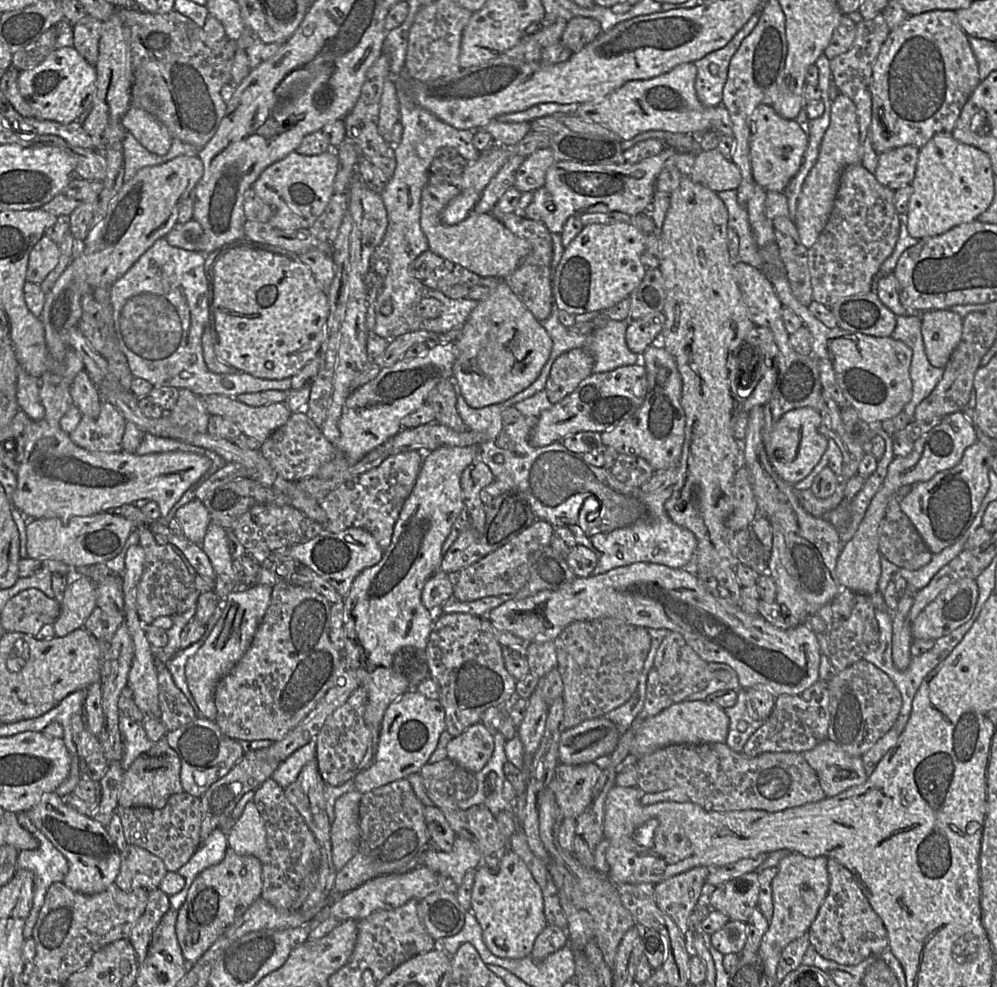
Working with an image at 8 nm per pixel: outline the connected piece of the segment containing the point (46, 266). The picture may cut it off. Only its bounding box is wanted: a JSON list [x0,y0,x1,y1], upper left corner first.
[26,234,59,284]

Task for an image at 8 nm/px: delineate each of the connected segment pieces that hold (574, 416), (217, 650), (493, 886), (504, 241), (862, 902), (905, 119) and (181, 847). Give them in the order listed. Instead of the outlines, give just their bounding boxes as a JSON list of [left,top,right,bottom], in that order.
[[529,361,647,447],[185,585,273,721],[469,850,548,958],[421,184,530,279],[807,860,888,965],[869,10,980,153],[115,791,201,872]]

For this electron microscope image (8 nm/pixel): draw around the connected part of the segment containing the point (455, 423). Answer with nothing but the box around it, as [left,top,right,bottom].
[402,379,469,432]

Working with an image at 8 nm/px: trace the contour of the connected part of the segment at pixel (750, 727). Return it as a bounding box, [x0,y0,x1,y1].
[725,688,765,752]

